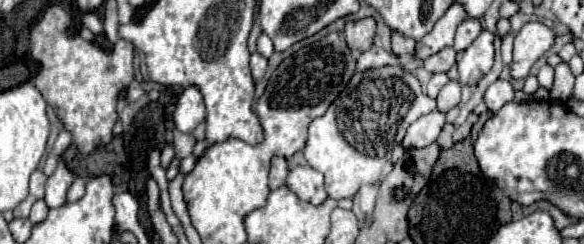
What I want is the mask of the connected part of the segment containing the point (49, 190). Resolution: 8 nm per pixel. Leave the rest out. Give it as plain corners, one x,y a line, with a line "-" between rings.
58,159
58,167
54,171
54,175
48,177
46,181
46,205
48,207
60,207
66,203
66,191
74,181
74,173
68,169
68,165
64,163
64,159

